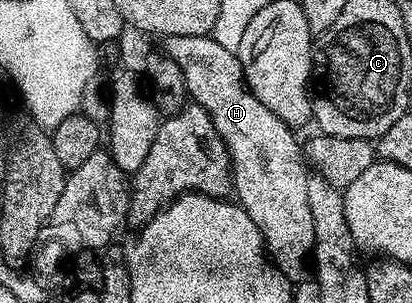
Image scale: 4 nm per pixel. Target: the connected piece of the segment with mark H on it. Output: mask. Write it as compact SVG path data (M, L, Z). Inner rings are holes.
M210 34L201 36L169 36L165 39L165 53L169 55L185 72L185 84L190 101L196 106L205 108L213 120L213 128L221 136L225 148L231 157L231 181L233 194L238 205L257 224L257 228L263 237L263 245L267 247L267 253L276 268L290 280L292 284L299 284L303 277L309 274L309 259L315 249L315 237L313 236L313 216L309 212L309 188L307 176L308 163L301 151L301 142L295 139L296 131L287 126L253 92L247 87L247 81L243 75L243 69L239 63L236 51L229 48L221 48L217 40Z

